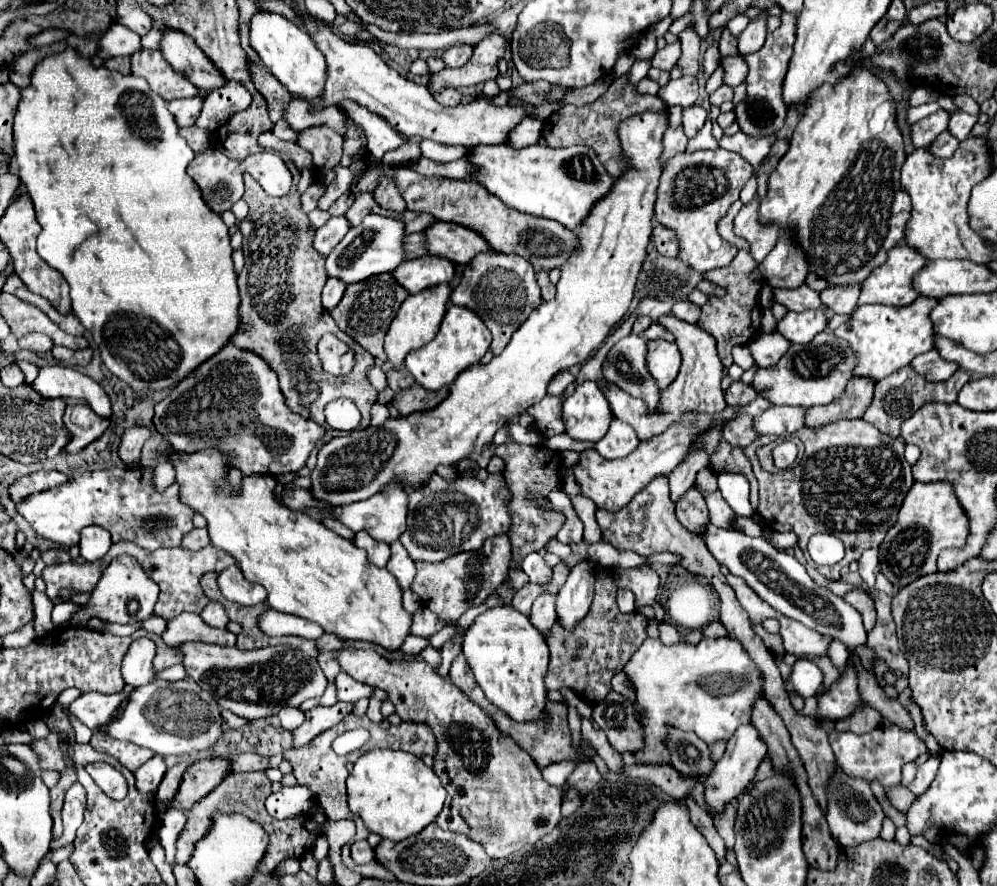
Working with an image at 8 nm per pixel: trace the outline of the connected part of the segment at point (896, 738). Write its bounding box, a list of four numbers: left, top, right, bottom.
[824,722,928,788]

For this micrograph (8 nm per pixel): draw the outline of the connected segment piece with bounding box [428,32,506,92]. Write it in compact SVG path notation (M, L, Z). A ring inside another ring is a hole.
M492 32L486 36L480 44L474 48L474 56L466 66L460 68L444 68L438 74L430 74L428 90L438 92L442 88L462 88L462 86L474 86L486 80L496 80L498 76L498 58L504 56L506 40L498 34Z

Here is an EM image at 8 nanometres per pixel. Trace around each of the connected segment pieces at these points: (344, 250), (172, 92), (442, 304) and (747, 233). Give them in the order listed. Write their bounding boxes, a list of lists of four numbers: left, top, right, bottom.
[[326,214,404,284],[132,50,196,102],[384,282,452,370],[734,198,778,262]]

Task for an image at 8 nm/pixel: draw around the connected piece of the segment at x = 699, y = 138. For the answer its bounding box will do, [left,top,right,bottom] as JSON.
[688,116,718,152]

